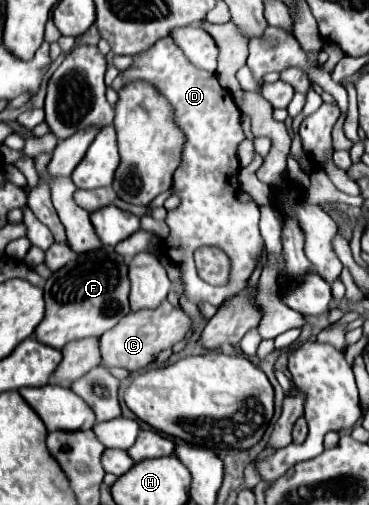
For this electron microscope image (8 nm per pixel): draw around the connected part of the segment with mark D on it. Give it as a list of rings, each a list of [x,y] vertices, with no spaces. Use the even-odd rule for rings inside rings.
[[[170,36],[160,38],[152,48],[134,56],[132,66],[122,72],[122,82],[126,86],[128,82],[136,82],[136,80],[152,84],[172,104],[174,120],[186,136],[186,142],[184,142],[184,148],[182,148],[182,160],[180,160],[180,166],[173,175],[172,184],[174,194],[180,198],[180,206],[176,210],[170,210],[168,216],[166,216],[166,224],[170,228],[170,234],[164,238],[166,256],[180,268],[182,282],[184,282],[184,294],[190,302],[194,302],[194,304],[210,302],[214,306],[220,306],[226,296],[232,296],[246,286],[250,274],[256,268],[256,258],[266,248],[264,238],[262,238],[260,228],[258,228],[258,220],[260,220],[258,204],[254,204],[254,202],[242,204],[236,198],[236,194],[240,190],[240,184],[238,184],[240,166],[238,166],[236,150],[238,150],[238,144],[244,140],[244,132],[242,132],[242,126],[240,126],[240,110],[234,104],[230,92],[226,92],[218,84],[216,74],[192,66],[192,62],[188,62],[184,52],[180,50],[180,46]],[[200,246],[218,246],[230,256],[230,260],[232,260],[232,280],[230,280],[228,286],[216,288],[216,286],[210,286],[210,284],[206,284],[204,280],[198,278],[196,266],[194,266],[194,250],[200,248]]]

